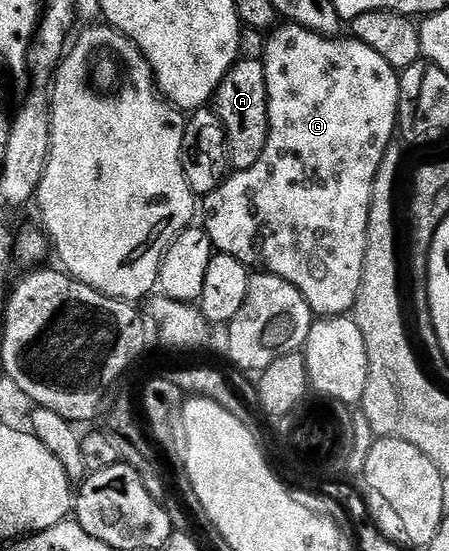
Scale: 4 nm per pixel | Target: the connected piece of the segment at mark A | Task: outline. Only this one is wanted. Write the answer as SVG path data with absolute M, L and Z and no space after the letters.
M240 58L233 61L232 65L223 71L219 79L214 95L214 107L216 114L220 117L219 125L225 132L227 138L226 158L233 171L245 170L260 159L264 145L268 143L268 114L267 114L267 92L266 78L264 76L264 64L259 58Z

